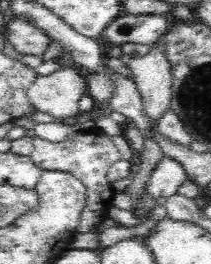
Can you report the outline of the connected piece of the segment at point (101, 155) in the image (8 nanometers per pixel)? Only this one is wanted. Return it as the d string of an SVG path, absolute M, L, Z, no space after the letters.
M96 129L78 133L61 143L52 143L40 137L35 137L33 143L34 151L32 151L31 158L38 168L67 171L86 186L88 203L86 203L86 209L82 213L77 232L96 232L96 227L109 218L109 208L111 207L114 190L107 175L110 166L121 160L120 149L116 147L109 135Z

